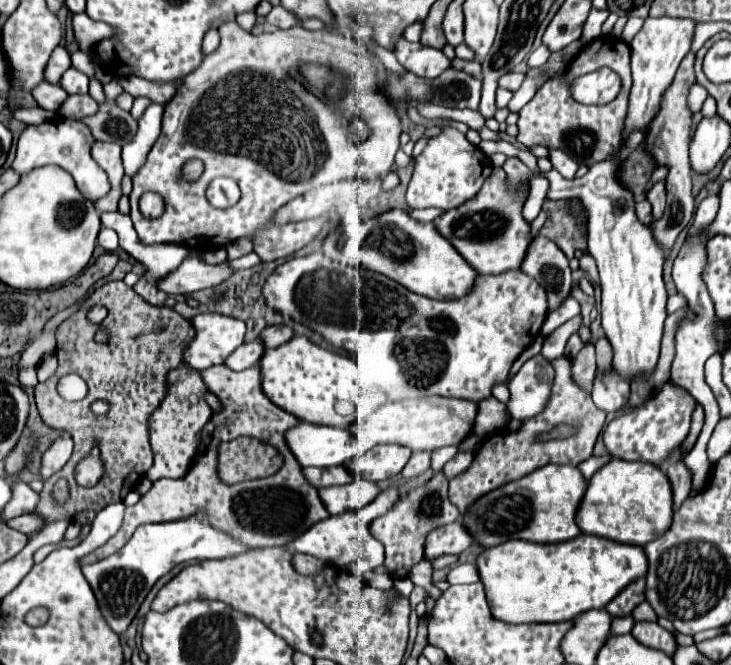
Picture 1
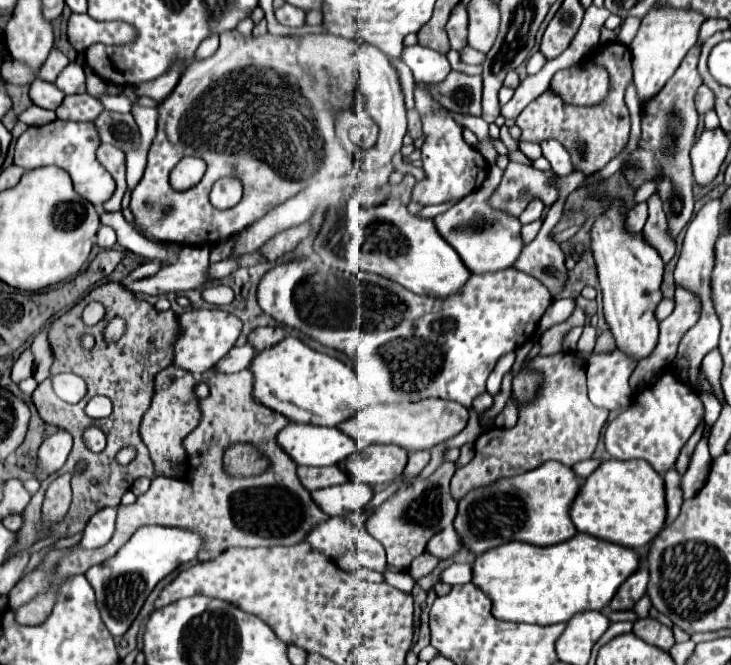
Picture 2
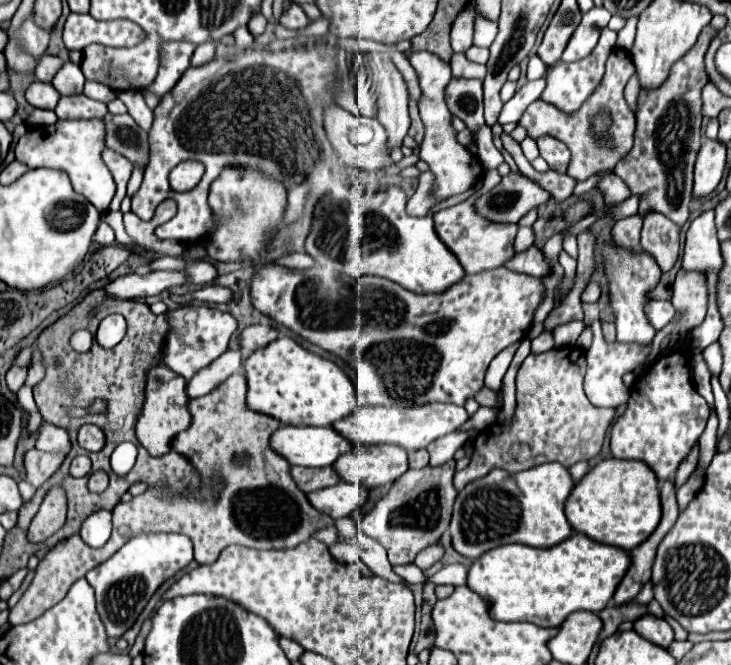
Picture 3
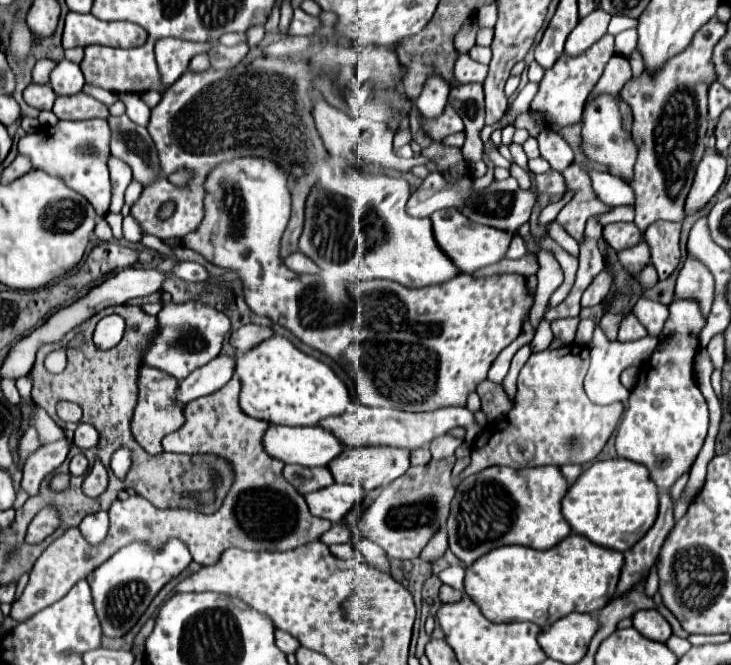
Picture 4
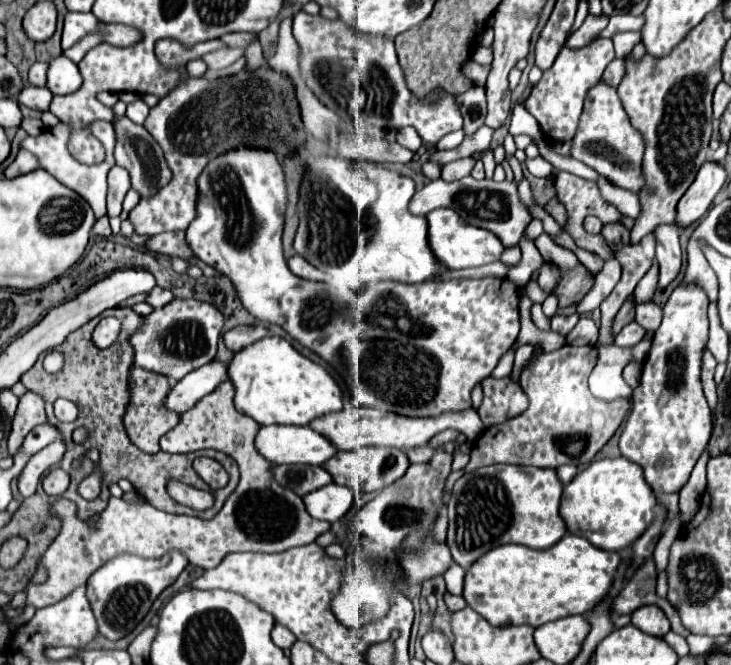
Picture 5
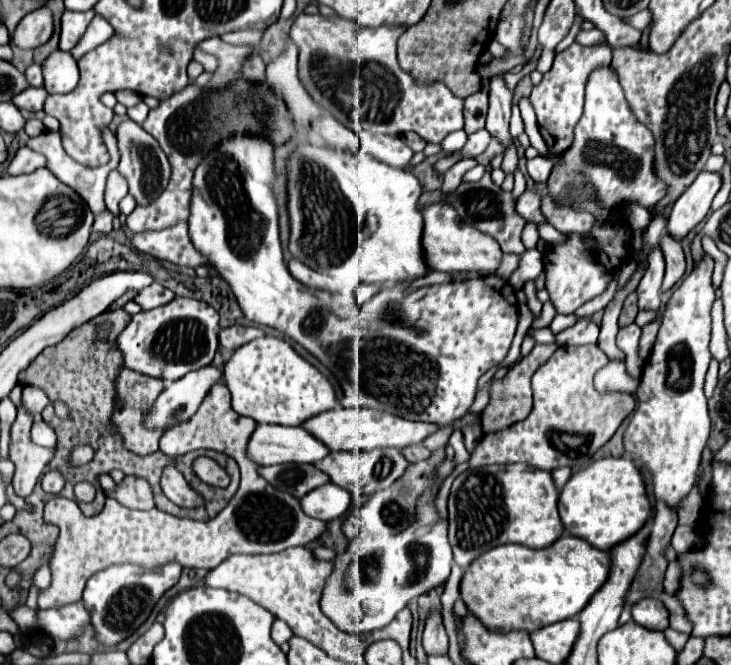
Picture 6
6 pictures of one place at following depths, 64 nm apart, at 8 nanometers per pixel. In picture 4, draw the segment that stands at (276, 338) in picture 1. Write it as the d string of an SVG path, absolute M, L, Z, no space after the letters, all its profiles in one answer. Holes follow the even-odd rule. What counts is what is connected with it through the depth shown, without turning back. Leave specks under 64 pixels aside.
M246 324L240 326L238 330L234 330L230 334L230 344L238 350L238 352L248 352L250 348L254 348L256 344L268 340L272 336L272 328L270 326L256 326L256 324Z

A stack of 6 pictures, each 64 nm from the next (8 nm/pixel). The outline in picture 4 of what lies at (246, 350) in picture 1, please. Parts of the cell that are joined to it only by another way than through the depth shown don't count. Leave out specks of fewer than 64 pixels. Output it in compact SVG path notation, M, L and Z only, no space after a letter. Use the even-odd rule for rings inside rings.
M216 356L216 360L208 362L204 368L196 368L192 376L186 376L176 390L176 406L184 408L188 402L208 396L220 390L234 374L236 360L230 356Z

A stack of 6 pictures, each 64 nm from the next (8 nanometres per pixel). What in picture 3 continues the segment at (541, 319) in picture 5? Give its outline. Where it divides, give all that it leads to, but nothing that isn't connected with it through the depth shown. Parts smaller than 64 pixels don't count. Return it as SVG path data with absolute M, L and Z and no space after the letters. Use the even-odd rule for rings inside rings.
M546 330L532 340L532 352L544 352L544 350L550 350L552 346L554 346L552 332L546 332Z

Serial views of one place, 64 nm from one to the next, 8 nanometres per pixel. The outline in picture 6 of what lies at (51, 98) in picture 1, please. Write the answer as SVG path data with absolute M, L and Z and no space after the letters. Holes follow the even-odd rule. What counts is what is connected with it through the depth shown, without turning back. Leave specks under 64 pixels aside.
M28 88L28 90L20 92L20 94L16 94L16 96L12 98L12 102L14 102L20 110L38 112L38 110L42 110L46 96L48 96L48 94L44 92L44 88Z

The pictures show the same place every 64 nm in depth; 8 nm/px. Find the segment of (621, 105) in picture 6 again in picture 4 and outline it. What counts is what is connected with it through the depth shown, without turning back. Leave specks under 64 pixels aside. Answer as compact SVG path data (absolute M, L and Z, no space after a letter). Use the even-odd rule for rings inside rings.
M598 94L594 100L590 100L582 114L582 132L580 132L580 150L590 162L598 162L608 168L612 176L618 176L626 184L632 182L634 176L634 164L638 156L638 148L634 144L634 138L628 130L622 126L622 114L618 108L618 102L610 94Z

